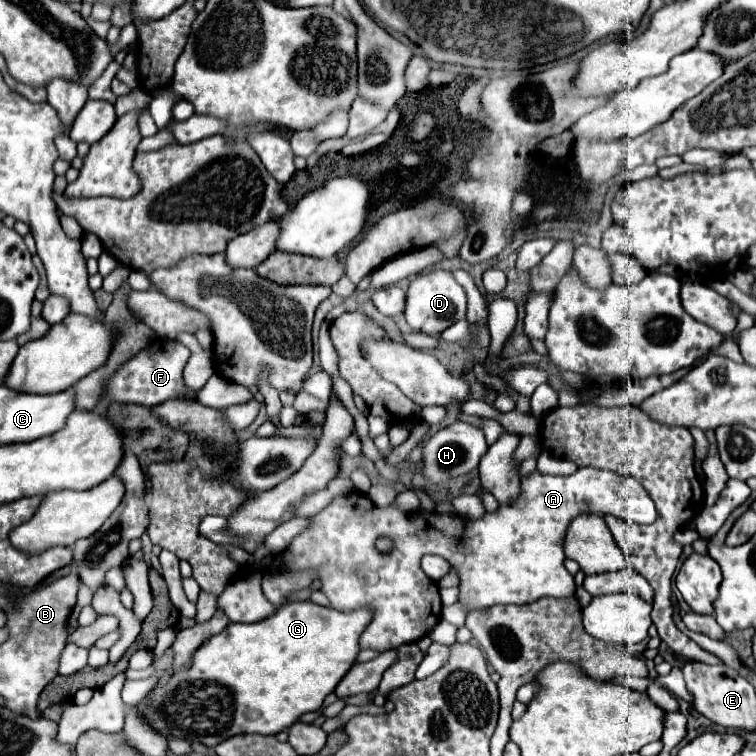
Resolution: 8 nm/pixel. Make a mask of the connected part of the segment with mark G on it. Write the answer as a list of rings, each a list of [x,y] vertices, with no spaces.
[[[290,601],[262,621],[230,623],[194,653],[188,671],[174,673],[166,687],[152,691],[144,717],[162,735],[200,741],[206,747],[242,733],[232,729],[276,735],[300,715],[322,707],[324,697],[356,663],[360,635],[372,615],[370,607],[342,613],[312,601]]]

